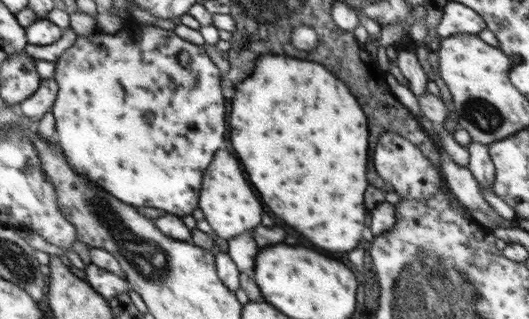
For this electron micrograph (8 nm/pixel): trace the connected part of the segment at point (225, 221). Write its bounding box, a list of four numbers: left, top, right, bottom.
[199,148,263,240]

